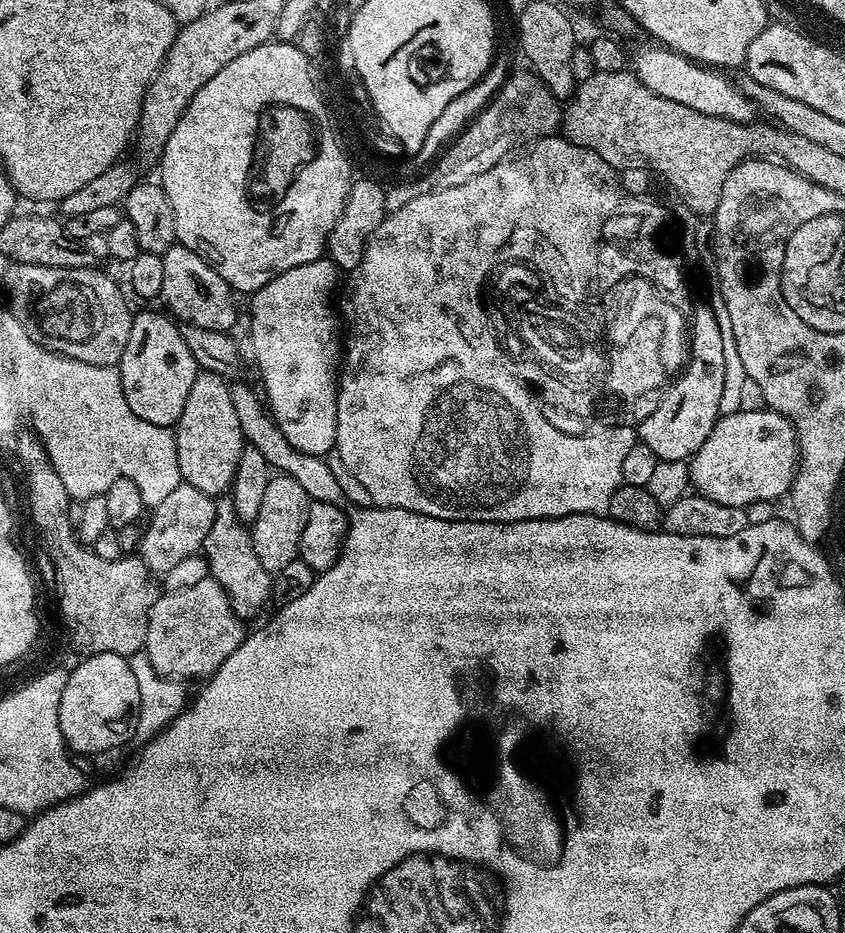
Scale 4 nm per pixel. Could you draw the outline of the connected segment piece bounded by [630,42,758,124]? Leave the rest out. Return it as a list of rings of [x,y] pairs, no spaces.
[[[647,42],[630,56],[630,68],[646,86],[654,90],[662,98],[670,98],[670,102],[679,102],[681,106],[690,106],[690,110],[698,110],[698,114],[706,114],[723,120],[733,120],[739,124],[747,124],[757,119],[757,105],[740,89],[734,79],[727,80],[725,73],[710,66],[685,59],[684,56],[671,49]]]

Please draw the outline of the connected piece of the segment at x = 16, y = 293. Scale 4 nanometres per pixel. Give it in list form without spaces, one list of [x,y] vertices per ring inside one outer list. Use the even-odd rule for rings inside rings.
[[[13,263],[6,275],[8,304],[18,323],[41,332],[38,339],[42,347],[78,362],[90,362],[90,366],[119,365],[126,338],[130,338],[134,312],[128,309],[125,289],[120,289],[106,273],[99,272],[96,266],[51,268]]]

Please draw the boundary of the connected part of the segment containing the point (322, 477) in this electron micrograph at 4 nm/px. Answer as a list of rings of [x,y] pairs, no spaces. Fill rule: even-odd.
[[[232,382],[228,385],[230,399],[238,417],[238,426],[242,426],[242,434],[250,447],[258,450],[258,454],[262,454],[262,458],[266,458],[266,462],[277,473],[294,478],[298,482],[298,486],[302,486],[302,490],[306,490],[313,501],[322,504],[340,504],[342,500],[340,487],[334,482],[334,474],[330,474],[327,459],[311,456],[302,450],[294,450],[294,446],[290,446],[290,442],[286,442],[286,438],[277,428],[261,393],[257,389],[255,392],[254,389],[244,384],[235,383]]]

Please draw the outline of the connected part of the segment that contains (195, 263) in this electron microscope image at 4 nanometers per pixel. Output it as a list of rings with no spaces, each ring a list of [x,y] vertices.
[[[177,242],[163,254],[163,277],[160,296],[164,300],[163,307],[180,324],[193,324],[202,330],[218,330],[231,333],[236,324],[236,300],[234,290],[214,270],[208,261],[203,260],[194,250]]]

